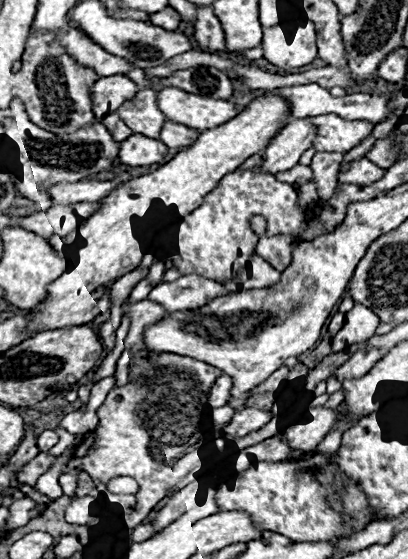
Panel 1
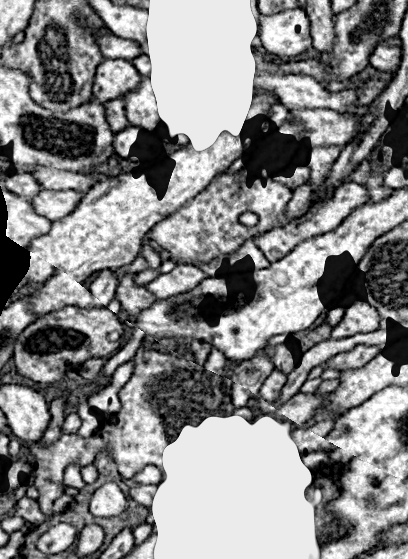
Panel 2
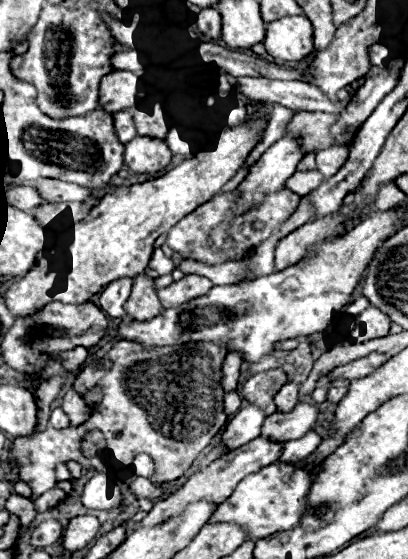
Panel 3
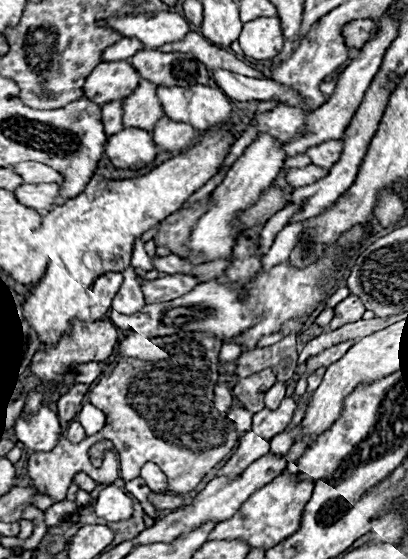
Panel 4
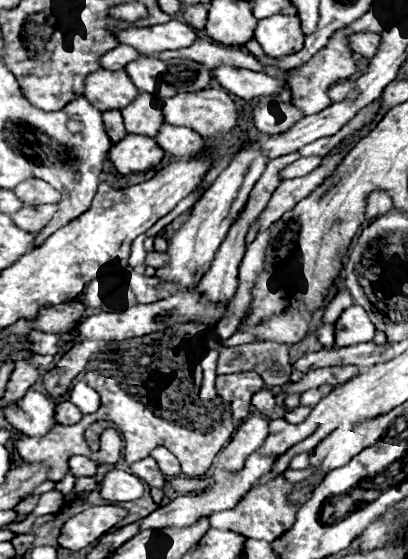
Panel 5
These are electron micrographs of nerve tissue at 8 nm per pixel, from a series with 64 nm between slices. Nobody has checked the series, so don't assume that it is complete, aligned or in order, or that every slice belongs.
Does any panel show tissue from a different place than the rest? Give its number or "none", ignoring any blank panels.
none

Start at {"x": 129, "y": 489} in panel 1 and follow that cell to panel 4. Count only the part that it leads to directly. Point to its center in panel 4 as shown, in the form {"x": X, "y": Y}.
{"x": 157, "y": 481}

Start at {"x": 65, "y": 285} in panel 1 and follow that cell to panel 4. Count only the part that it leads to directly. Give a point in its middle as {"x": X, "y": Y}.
{"x": 99, "y": 233}

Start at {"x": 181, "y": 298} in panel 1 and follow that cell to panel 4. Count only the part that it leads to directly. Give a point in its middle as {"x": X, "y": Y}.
{"x": 165, "y": 288}

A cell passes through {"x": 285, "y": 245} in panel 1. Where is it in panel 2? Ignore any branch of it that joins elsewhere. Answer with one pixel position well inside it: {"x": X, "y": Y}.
{"x": 278, "y": 243}

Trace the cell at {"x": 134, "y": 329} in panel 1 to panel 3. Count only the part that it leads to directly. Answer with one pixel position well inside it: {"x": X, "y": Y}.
{"x": 143, "y": 304}

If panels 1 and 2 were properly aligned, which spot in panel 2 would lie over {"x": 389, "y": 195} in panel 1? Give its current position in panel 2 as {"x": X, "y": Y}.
{"x": 388, "y": 196}

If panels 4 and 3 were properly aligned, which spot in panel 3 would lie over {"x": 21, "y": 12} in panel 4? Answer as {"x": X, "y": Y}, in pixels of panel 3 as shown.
{"x": 40, "y": 7}

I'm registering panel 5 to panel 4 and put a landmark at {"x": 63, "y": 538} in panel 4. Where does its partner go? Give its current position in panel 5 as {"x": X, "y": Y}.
{"x": 58, "y": 523}

